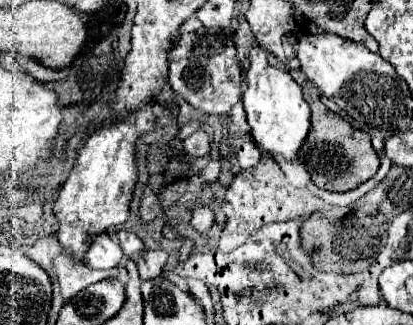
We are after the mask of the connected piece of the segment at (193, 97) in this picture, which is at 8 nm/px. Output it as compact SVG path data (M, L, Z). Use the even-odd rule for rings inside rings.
M199 29L183 33L177 47L169 55L169 85L191 107L209 115L227 115L241 99L241 65L237 59L235 43L223 29Z

